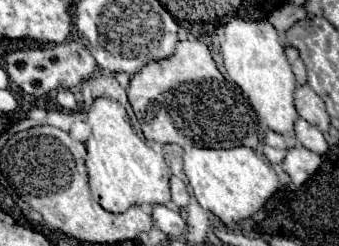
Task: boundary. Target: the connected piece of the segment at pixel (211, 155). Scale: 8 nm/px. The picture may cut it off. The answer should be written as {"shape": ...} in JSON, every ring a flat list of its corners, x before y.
{"shape":[[191,146,183,154,183,170,189,178,197,202,219,216,225,224,253,216,277,190,279,180,271,164,255,154,253,148,197,148]]}

